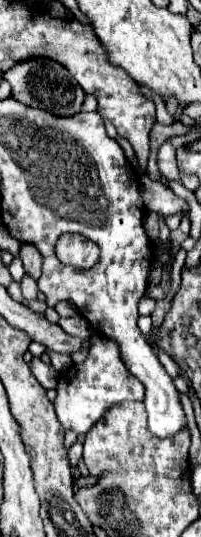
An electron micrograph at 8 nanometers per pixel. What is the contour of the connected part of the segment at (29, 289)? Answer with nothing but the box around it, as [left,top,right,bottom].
[21,273,39,300]

